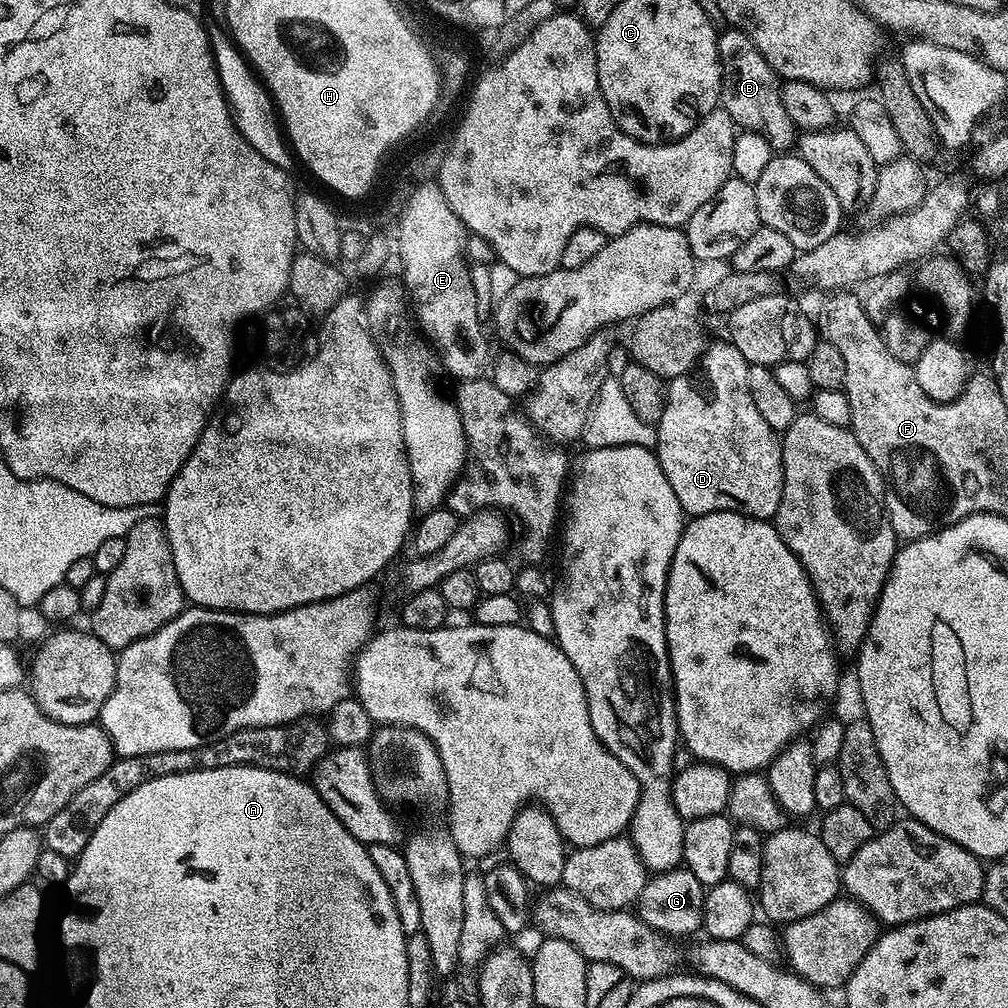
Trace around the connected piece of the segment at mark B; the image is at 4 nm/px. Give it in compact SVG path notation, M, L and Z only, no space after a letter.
M731 26L725 27L716 37L716 45L720 59L720 104L730 114L737 129L762 134L762 138L766 138L773 153L787 153L798 139L798 129L790 118L790 114L786 114L786 106L782 106L781 81L776 72L768 65L766 58L762 58L758 46L754 46L754 42L750 42L750 38L745 32L740 32Z

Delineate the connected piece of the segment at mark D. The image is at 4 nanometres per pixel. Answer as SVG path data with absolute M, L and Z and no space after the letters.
M731 342L713 343L700 358L698 367L687 376L676 376L667 385L668 401L659 424L655 425L657 442L654 447L662 474L674 489L682 510L689 517L711 512L740 512L755 520L775 517L782 498L782 440L762 419L762 414L750 398L746 379L749 362Z

